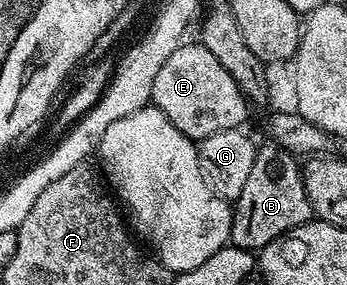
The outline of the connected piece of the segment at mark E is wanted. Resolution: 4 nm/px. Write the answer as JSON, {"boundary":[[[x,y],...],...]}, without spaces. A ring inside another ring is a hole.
{"boundary":[[[183,42],[176,50],[172,50],[172,55],[164,66],[160,66],[160,74],[156,74],[156,82],[152,82],[152,94],[150,95],[153,107],[158,108],[184,134],[192,141],[208,138],[208,134],[216,134],[220,130],[232,130],[242,128],[246,120],[246,106],[248,99],[242,92],[240,86],[232,78],[228,70],[216,59],[210,50],[206,49],[201,42]]]}

